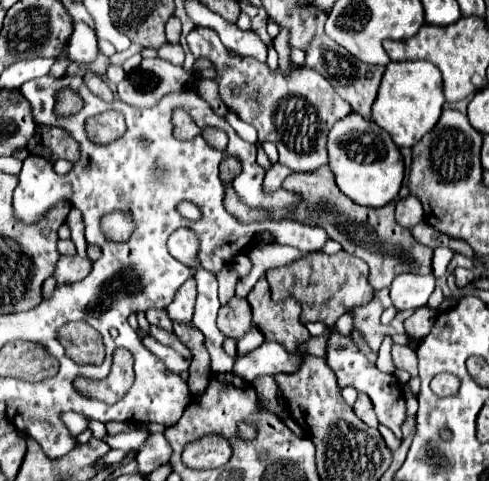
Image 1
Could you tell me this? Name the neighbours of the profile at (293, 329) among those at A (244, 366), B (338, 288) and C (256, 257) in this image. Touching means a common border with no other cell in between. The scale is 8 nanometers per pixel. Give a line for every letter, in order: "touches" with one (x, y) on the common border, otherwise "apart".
A: touches (282, 345)
B: touches (284, 299)
C: touches (254, 285)

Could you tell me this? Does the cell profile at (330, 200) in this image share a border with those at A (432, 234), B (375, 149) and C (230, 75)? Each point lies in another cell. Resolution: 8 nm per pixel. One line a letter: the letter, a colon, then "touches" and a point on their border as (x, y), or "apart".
A: touches (419, 241)
B: touches (349, 197)
C: touches (310, 171)

